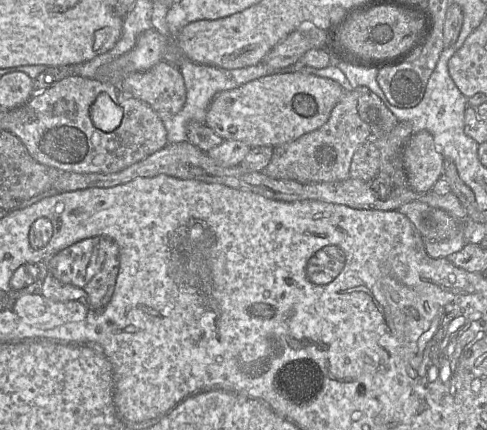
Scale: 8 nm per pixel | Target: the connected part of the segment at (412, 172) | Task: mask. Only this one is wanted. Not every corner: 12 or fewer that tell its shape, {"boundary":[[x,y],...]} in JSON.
{"boundary":[[428,131],[403,150],[409,188],[429,192],[444,157]]}

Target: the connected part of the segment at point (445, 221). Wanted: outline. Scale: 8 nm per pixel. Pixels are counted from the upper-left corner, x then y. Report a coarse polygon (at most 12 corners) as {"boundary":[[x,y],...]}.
{"boundary":[[414,200],[397,209],[427,254],[447,258],[466,244],[463,221]]}

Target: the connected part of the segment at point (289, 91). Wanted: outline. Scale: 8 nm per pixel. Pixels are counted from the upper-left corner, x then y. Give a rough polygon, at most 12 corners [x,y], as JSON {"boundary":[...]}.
{"boundary":[[277,72],[217,93],[204,125],[276,147],[318,129],[344,89]]}

